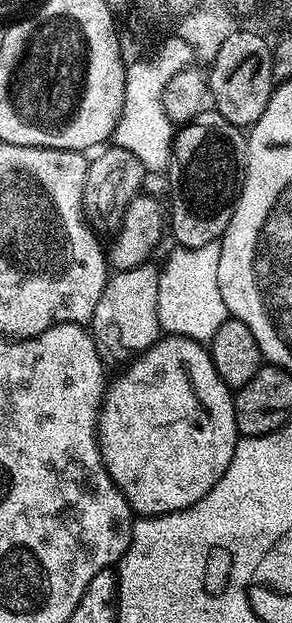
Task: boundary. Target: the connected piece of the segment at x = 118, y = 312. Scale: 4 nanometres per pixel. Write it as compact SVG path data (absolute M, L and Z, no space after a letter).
M149 262L134 266L134 270L112 272L102 290L102 298L98 298L98 306L94 306L90 335L109 361L127 361L133 354L146 351L151 344L161 339L162 329L158 322L160 268L154 265Z

